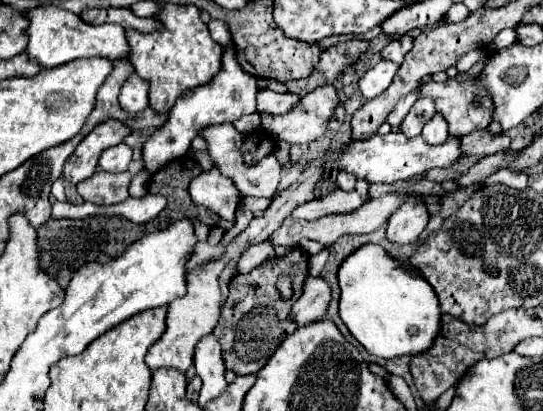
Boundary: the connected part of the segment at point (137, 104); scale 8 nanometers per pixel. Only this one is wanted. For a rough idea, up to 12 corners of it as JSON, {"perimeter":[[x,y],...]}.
{"perimeter":[[133,72],[119,106],[137,114],[149,106],[149,84]]}

